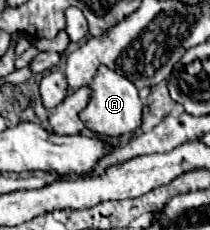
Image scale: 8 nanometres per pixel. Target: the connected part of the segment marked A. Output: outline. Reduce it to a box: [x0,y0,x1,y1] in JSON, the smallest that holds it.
[80,66,142,136]

